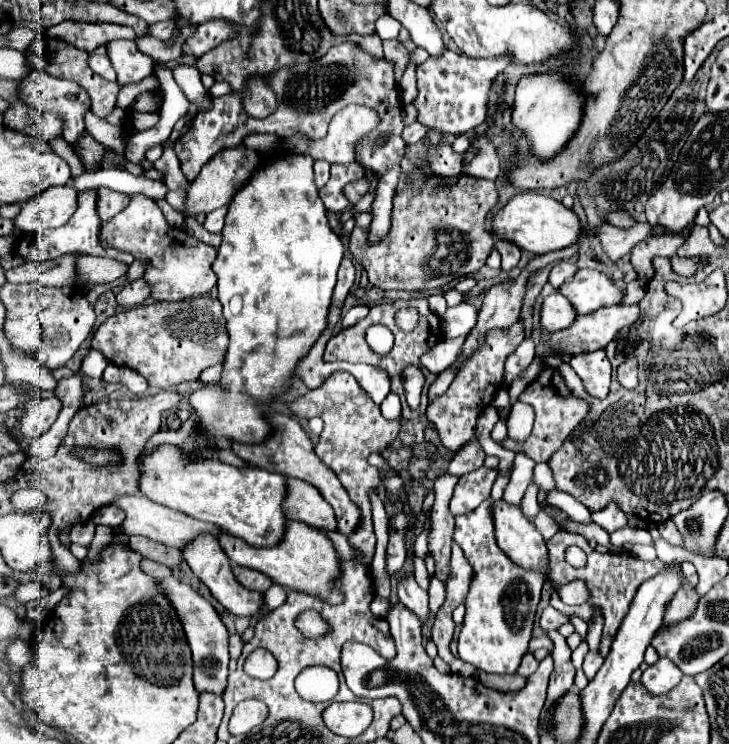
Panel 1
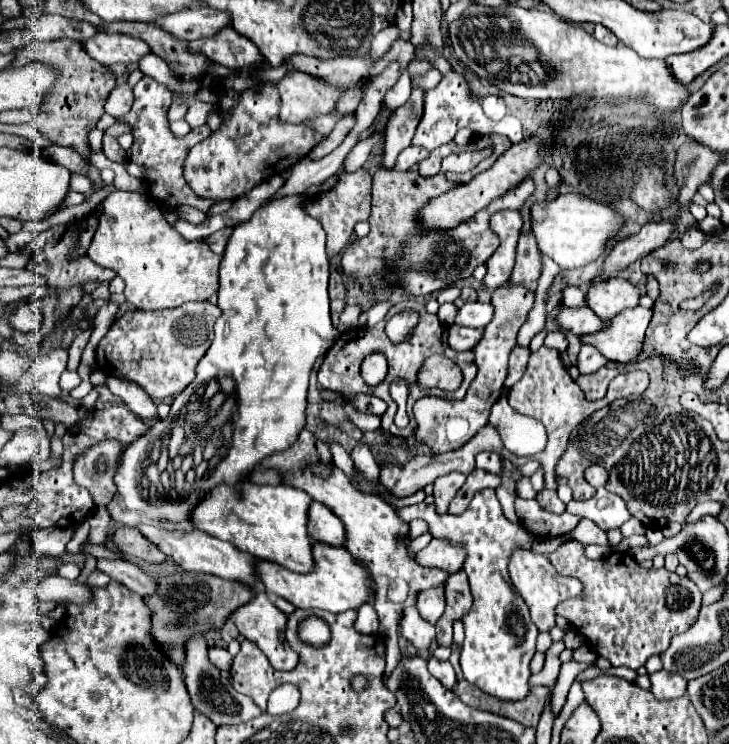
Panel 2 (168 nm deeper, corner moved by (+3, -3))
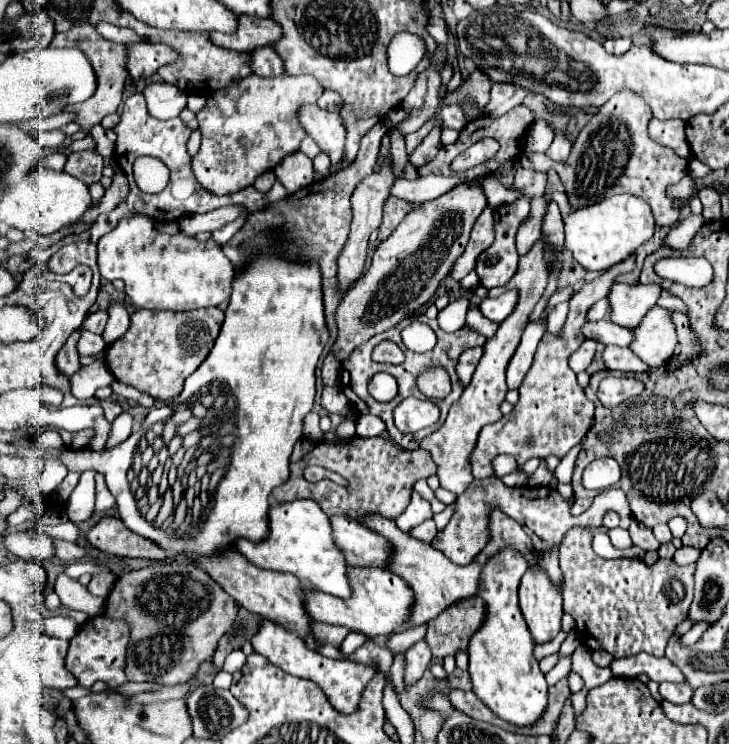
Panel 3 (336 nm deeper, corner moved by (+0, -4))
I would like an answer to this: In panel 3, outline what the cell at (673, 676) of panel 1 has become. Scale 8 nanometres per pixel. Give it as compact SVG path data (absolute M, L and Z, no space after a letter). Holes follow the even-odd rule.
M661 683L659 693L665 701L671 703L689 703L693 697L693 689L687 683Z

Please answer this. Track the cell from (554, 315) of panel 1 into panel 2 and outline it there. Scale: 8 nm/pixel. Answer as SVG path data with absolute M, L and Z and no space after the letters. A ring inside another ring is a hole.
M564 304L560 306L560 312L556 314L556 324L562 332L570 332L576 336L592 334L606 326L604 320L600 320L588 306L586 308L568 308Z

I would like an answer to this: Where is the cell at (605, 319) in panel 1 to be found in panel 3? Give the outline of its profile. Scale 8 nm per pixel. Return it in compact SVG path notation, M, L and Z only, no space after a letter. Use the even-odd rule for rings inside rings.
M655 307L647 313L643 323L633 329L635 341L631 343L631 349L651 367L663 367L677 355L679 341L671 315L673 313L663 307Z

